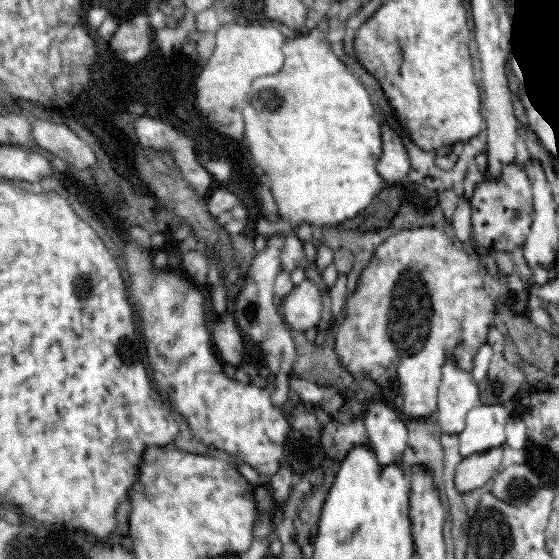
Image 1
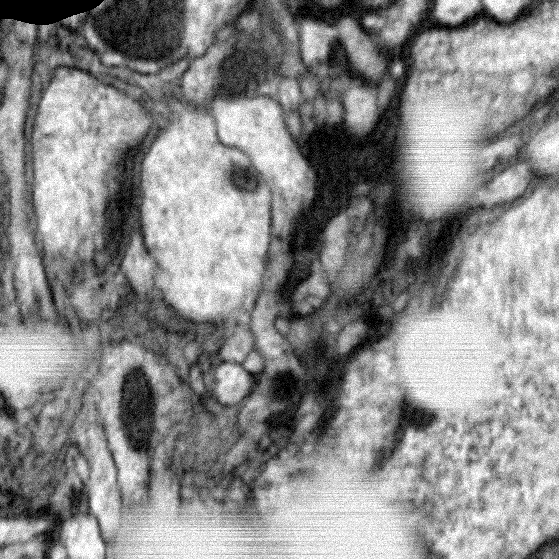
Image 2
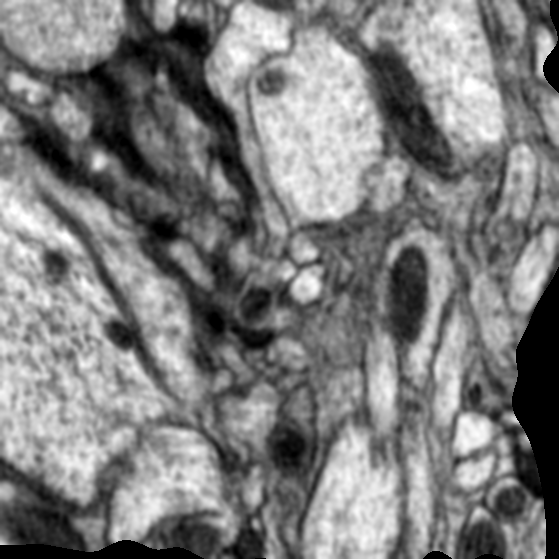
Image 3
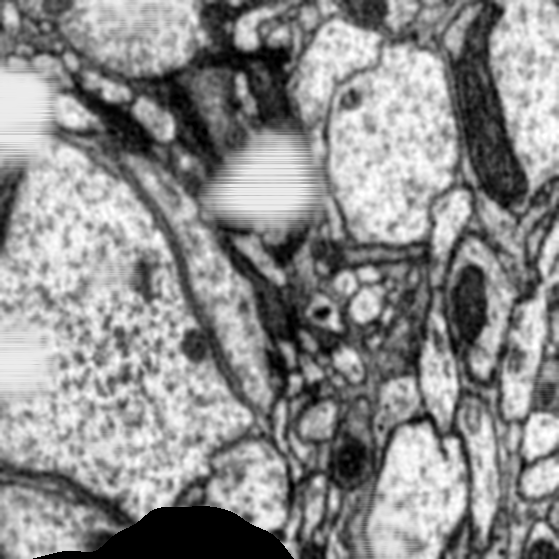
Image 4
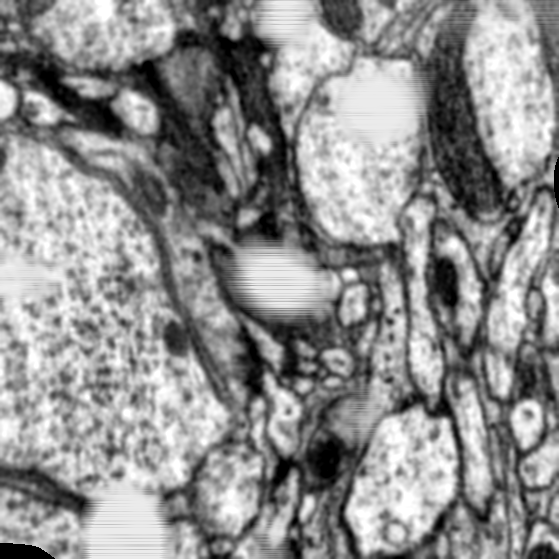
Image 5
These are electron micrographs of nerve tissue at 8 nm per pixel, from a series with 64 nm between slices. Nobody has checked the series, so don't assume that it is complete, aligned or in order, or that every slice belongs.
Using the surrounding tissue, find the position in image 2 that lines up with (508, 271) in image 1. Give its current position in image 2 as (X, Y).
(50, 397)

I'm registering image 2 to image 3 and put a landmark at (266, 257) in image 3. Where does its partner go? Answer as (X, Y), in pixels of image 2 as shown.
(277, 344)

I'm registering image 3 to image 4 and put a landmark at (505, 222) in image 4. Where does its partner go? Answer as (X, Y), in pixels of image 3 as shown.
(445, 202)

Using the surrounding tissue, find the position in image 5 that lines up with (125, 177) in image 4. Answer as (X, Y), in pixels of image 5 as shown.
(105, 171)

